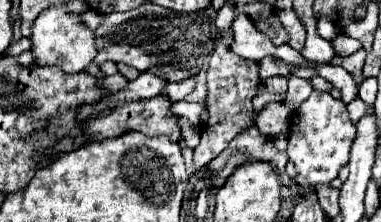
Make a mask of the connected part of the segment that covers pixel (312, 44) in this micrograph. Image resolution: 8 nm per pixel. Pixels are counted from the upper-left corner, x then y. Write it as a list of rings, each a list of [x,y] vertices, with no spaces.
[[[307,30],[307,40],[301,54],[313,62],[332,62],[336,58],[343,58],[334,51],[332,41],[317,36],[315,30]]]

